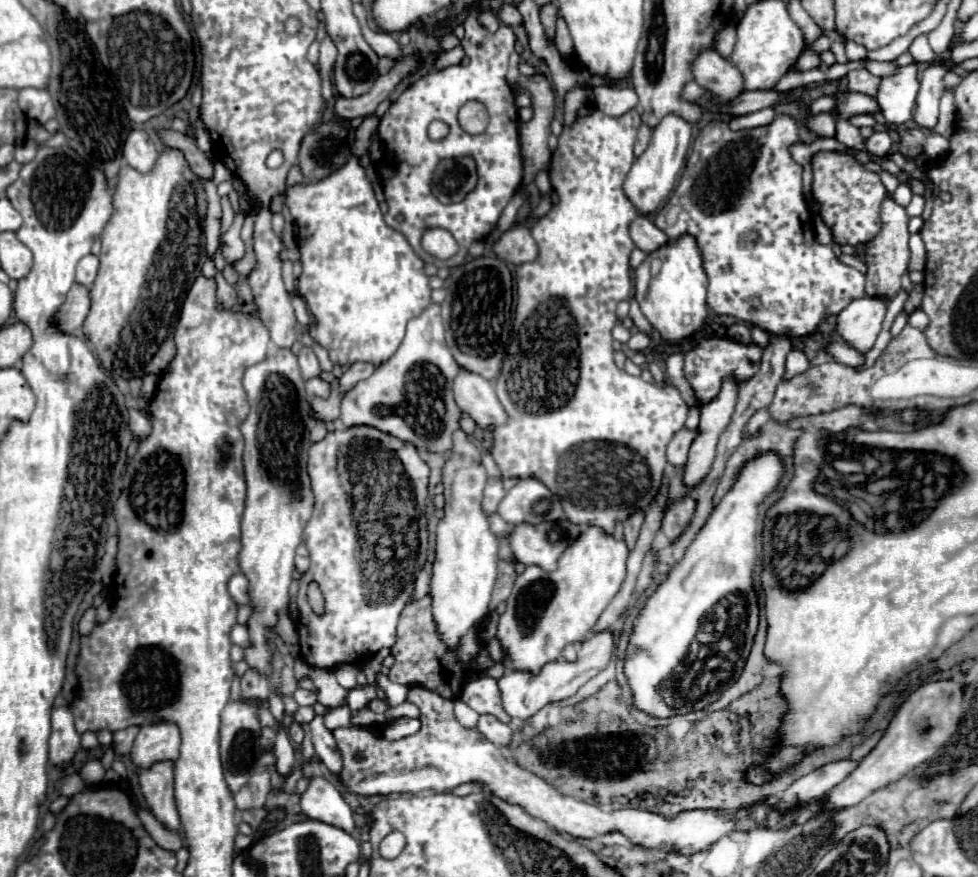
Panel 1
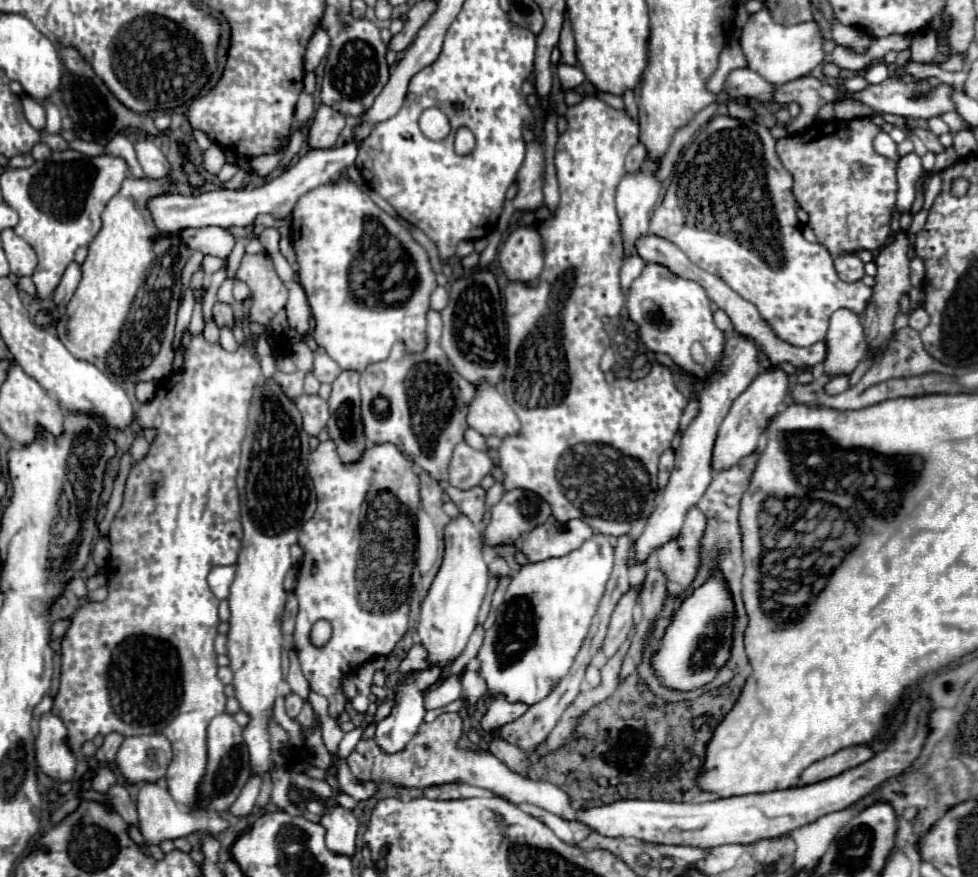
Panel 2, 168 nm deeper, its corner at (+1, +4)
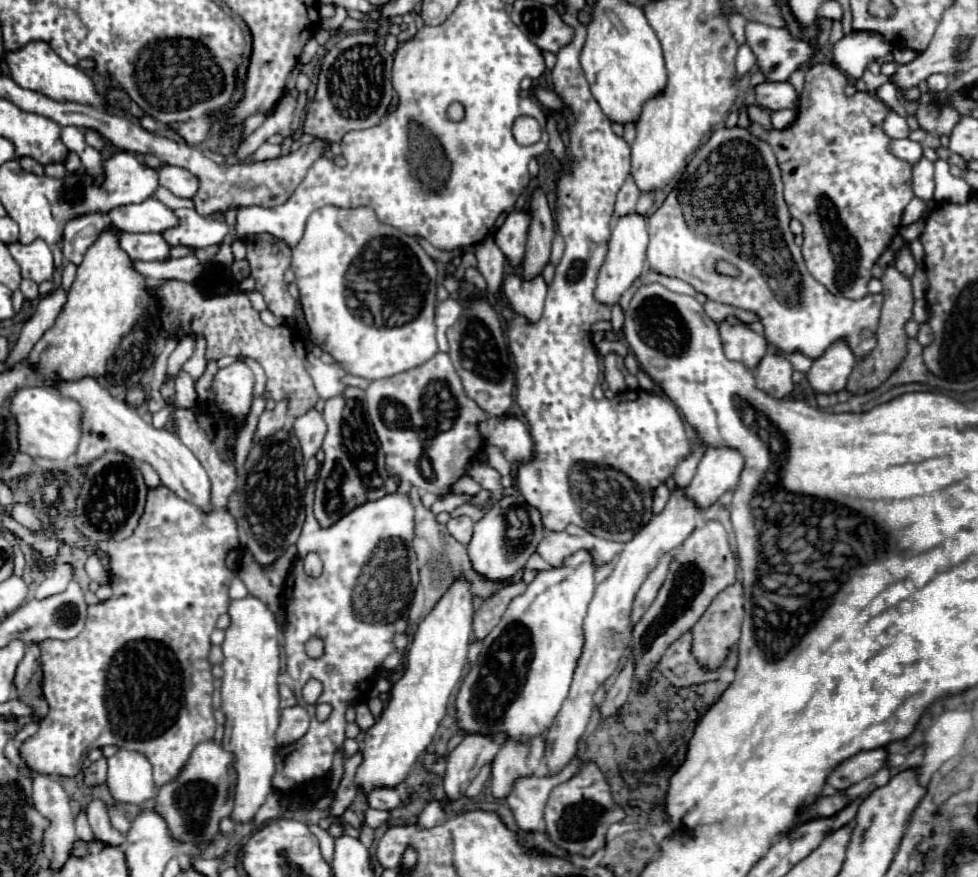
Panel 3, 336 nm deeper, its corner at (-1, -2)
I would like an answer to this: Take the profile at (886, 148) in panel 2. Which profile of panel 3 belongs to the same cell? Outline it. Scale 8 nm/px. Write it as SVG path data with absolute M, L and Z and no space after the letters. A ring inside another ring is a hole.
M908 138L906 140L892 140L890 146L888 146L888 150L896 158L900 158L904 162L910 162L910 164L914 164L914 162L918 162L922 158L922 144L912 142Z

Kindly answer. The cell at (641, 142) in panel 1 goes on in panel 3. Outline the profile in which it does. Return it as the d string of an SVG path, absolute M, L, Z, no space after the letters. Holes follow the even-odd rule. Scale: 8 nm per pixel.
M628 176L628 178L626 178L626 182L624 182L624 186L622 186L622 188L620 188L620 192L618 192L616 208L614 208L614 218L624 216L626 212L634 212L638 198L640 198L640 190L638 190L638 186L636 186L634 178L632 178L632 176Z

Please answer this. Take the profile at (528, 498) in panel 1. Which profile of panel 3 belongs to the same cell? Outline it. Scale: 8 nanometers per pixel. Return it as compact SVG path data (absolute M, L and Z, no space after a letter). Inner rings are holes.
M492 506L488 510L488 514L480 522L474 524L474 536L472 536L470 544L468 544L468 554L470 554L474 570L484 574L490 580L508 580L520 568L524 568L528 556L536 550L536 544L542 538L542 534L534 534L534 540L530 544L526 544L524 548L508 550L508 536L506 534L508 534L508 520L506 520L506 514L502 512L500 506Z

